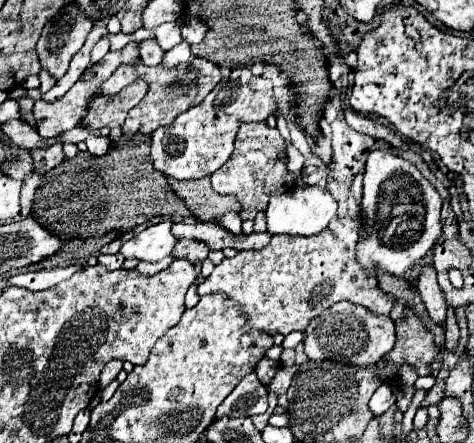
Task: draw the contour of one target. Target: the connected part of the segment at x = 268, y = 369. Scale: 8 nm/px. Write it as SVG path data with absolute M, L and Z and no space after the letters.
M261 359L259 361L259 371L257 371L257 375L261 377L261 379L271 379L271 377L275 377L275 373L279 371L279 363L277 361L271 361L271 359Z

